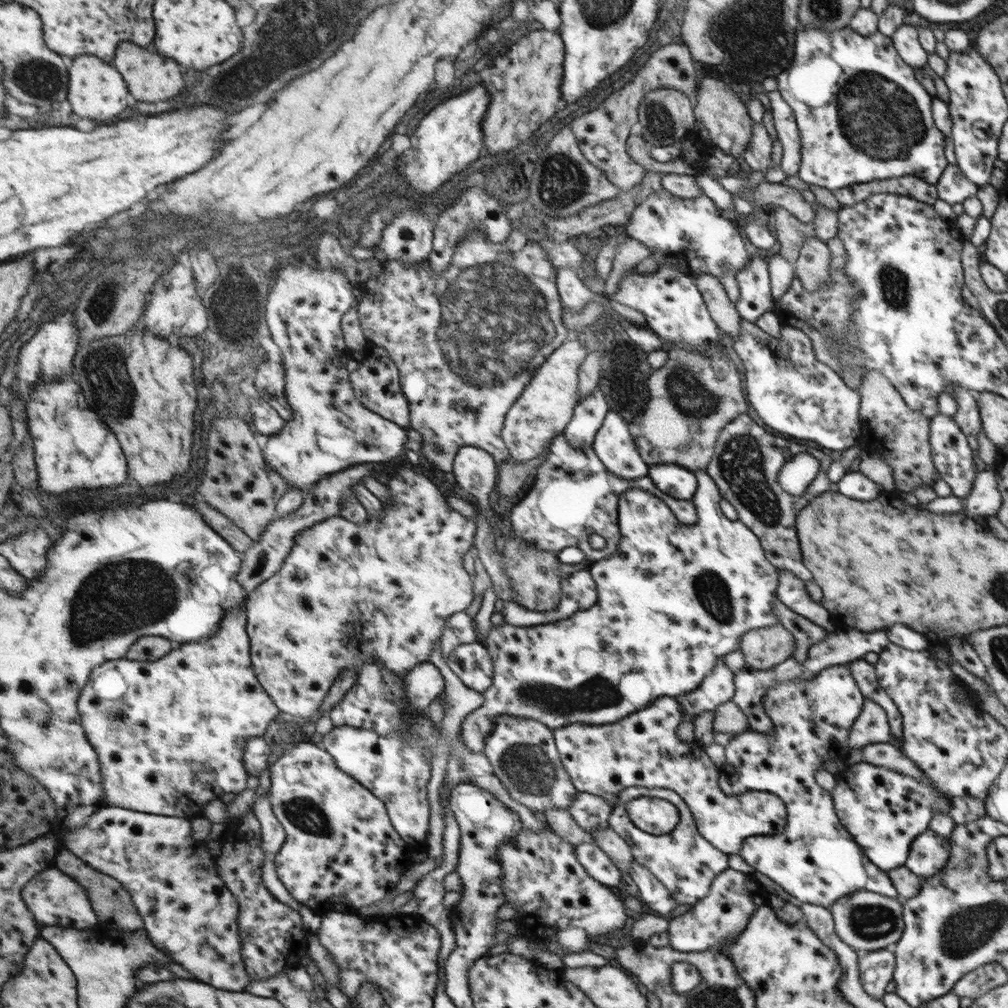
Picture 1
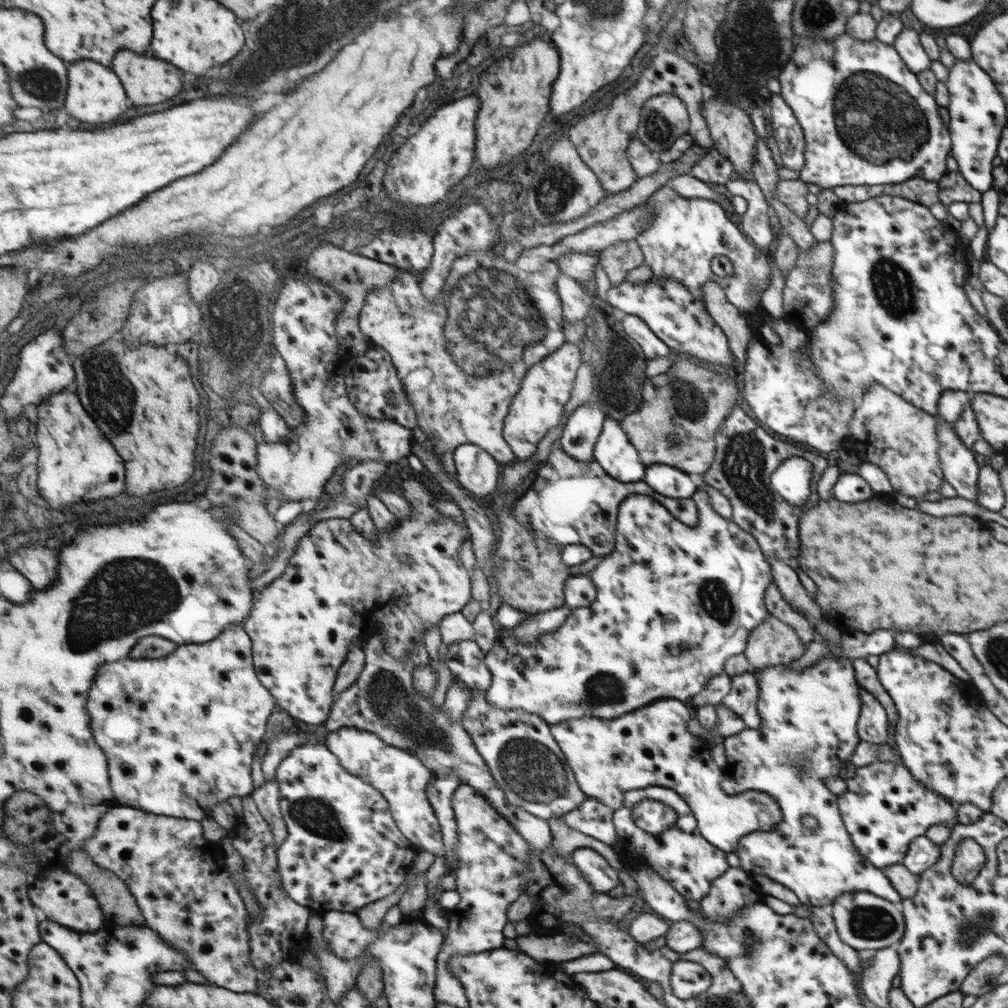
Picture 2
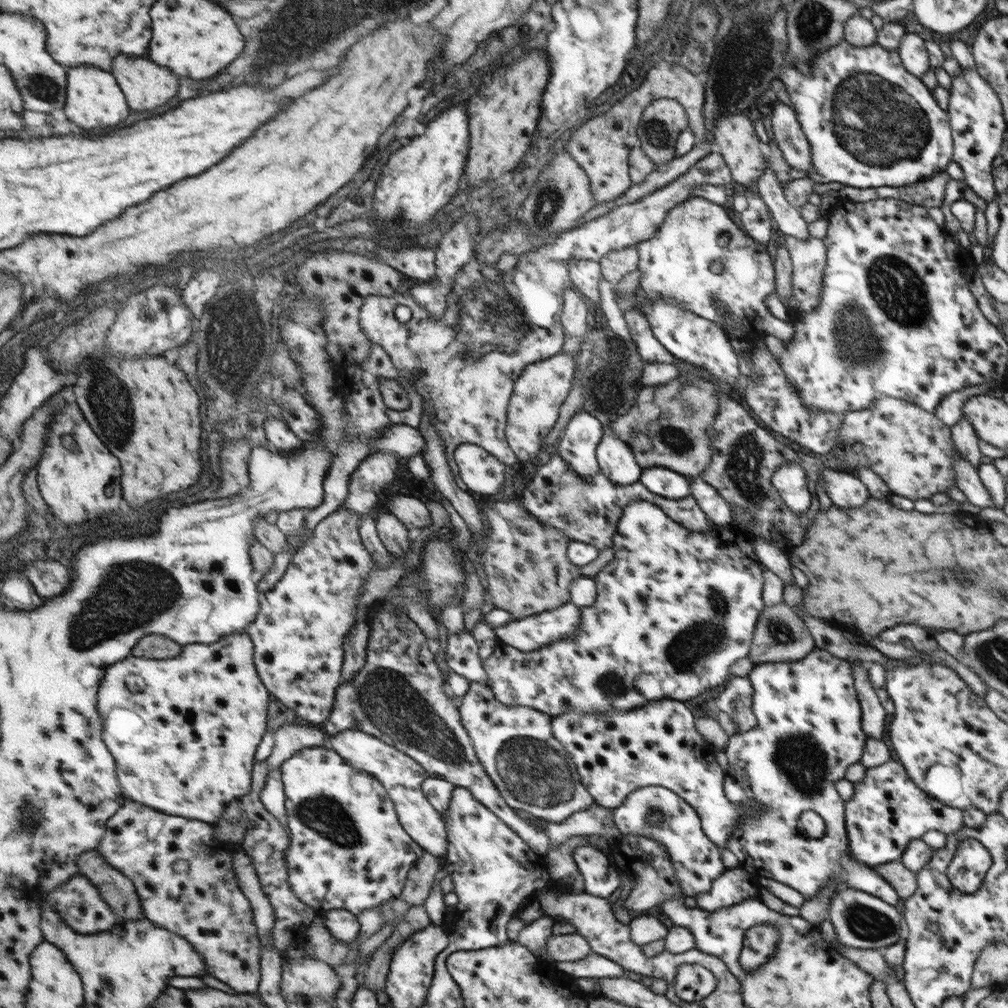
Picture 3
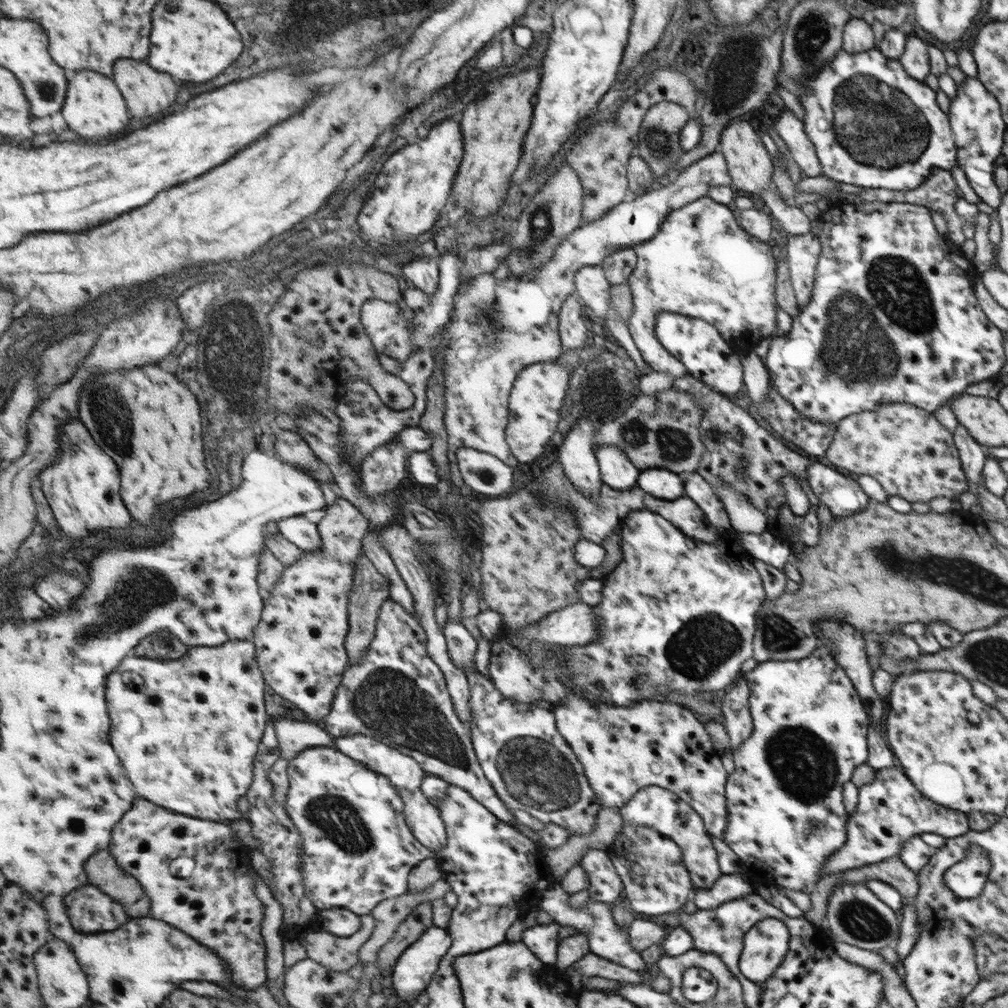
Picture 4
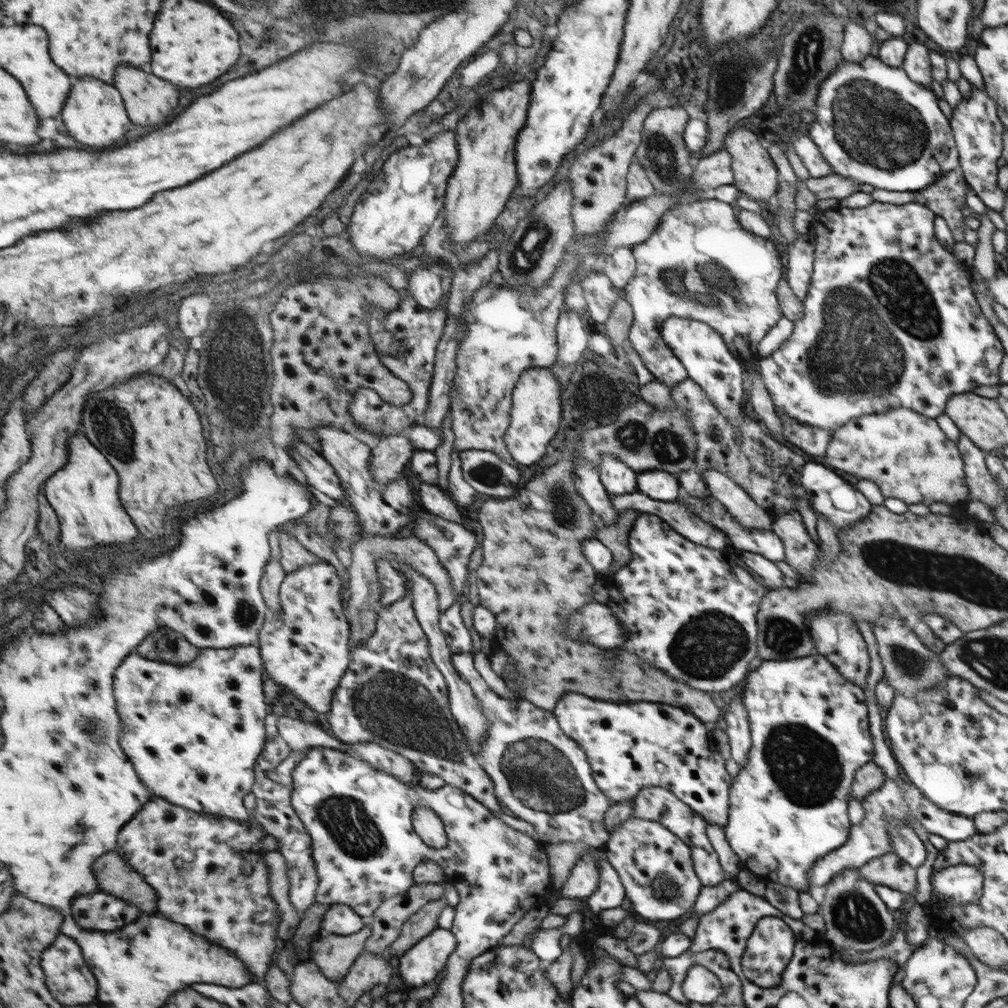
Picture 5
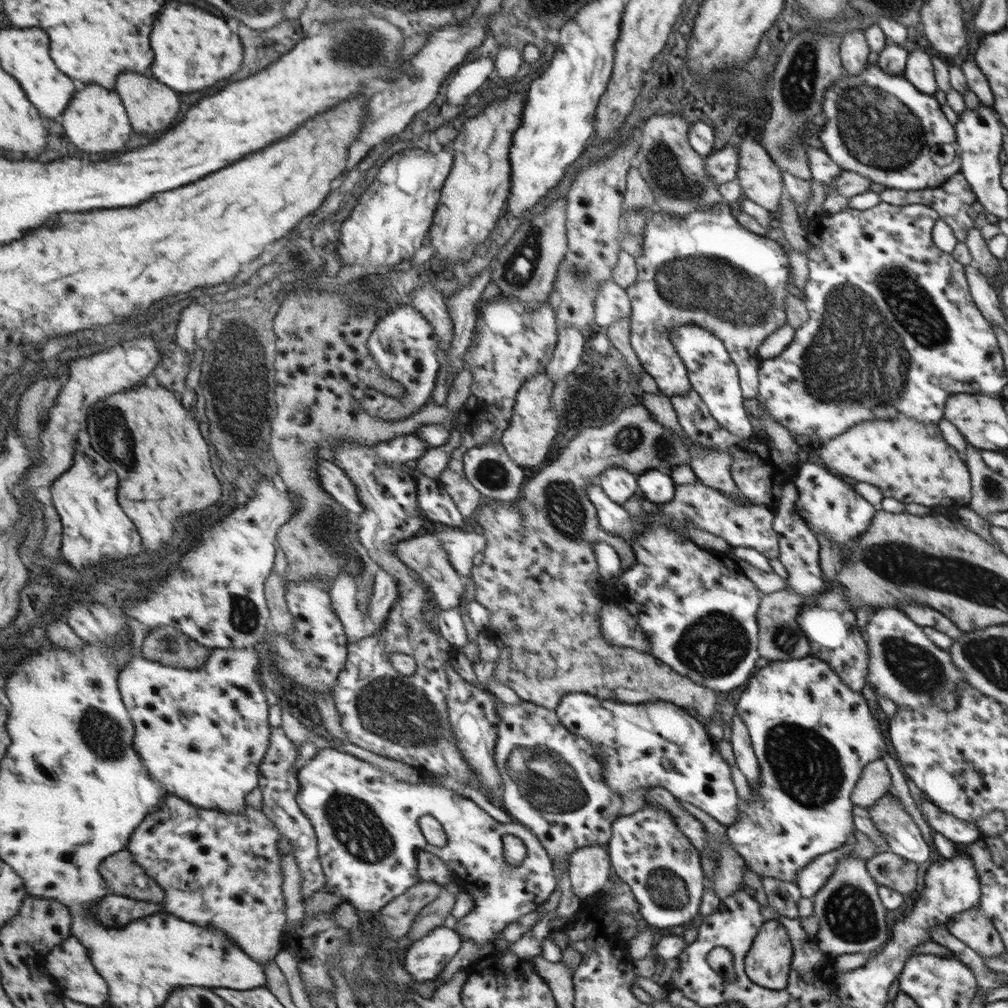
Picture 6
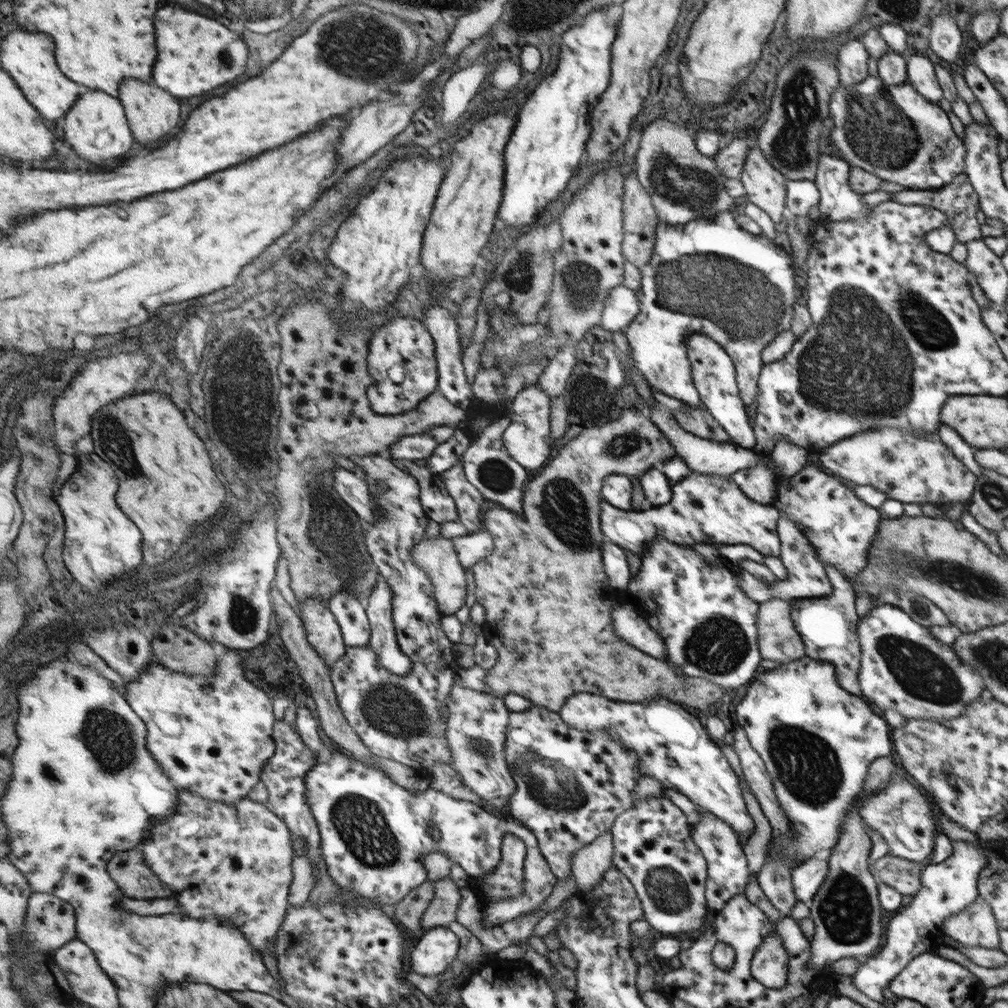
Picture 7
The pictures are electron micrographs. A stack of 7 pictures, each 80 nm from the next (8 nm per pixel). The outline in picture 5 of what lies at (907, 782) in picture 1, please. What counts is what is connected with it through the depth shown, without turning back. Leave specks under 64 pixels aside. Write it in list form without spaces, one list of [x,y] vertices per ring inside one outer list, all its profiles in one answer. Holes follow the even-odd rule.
[[[902,775],[899,776],[899,779],[885,778],[884,783],[876,788],[876,791],[863,797],[860,803],[864,808],[862,822],[851,826],[851,830],[848,832],[848,840],[843,846],[836,848],[835,851],[828,852],[810,868],[806,892],[809,892],[813,886],[823,886],[823,884],[831,882],[831,879],[840,874],[844,868],[858,869],[863,864],[869,863],[870,860],[877,859],[879,856],[892,851],[892,842],[886,829],[890,818],[896,818],[897,824],[901,824],[901,822],[908,824],[909,816],[913,816],[929,834],[936,834],[951,842],[962,841],[976,834],[976,827],[971,818],[937,808],[912,784],[908,784]]]

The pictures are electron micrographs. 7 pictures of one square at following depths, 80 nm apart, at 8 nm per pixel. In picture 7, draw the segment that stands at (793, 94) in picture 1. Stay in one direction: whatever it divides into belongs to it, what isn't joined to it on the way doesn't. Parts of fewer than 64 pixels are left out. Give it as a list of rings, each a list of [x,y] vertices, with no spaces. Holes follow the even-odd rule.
[[[868,75],[865,80],[861,80],[861,82],[855,86],[849,86],[849,88],[839,87],[833,92],[829,108],[831,108],[831,112],[833,112],[833,128],[829,131],[829,141],[833,141],[833,149],[837,151],[837,157],[851,167],[856,166],[869,174],[876,174],[885,182],[893,182],[893,184],[899,184],[899,186],[905,186],[905,188],[908,189],[914,188],[915,190],[935,190],[936,188],[941,188],[944,184],[949,184],[954,176],[964,172],[963,160],[965,160],[965,147],[963,147],[958,136],[955,136],[951,126],[949,126],[949,120],[947,120],[945,112],[941,110],[939,105],[925,100],[915,89],[911,88],[911,85],[908,83],[897,84],[897,86],[885,86],[885,83],[881,82],[879,77],[873,78],[873,76]]]

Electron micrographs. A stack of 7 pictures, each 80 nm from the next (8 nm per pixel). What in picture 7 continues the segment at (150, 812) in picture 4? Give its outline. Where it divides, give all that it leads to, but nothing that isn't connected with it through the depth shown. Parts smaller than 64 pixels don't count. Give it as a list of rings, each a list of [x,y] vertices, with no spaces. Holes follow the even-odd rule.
[[[181,790],[178,800],[178,812],[179,814],[167,817],[162,823],[153,827],[150,835],[144,840],[144,843],[139,849],[142,849],[146,864],[152,867],[153,872],[157,874],[165,884],[168,884],[175,890],[173,898],[176,899],[180,906],[179,912],[191,918],[199,918],[201,920],[204,918],[220,918],[221,920],[234,922],[234,924],[238,926],[238,929],[246,936],[246,939],[261,952],[262,955],[263,952],[268,952],[268,950],[275,951],[278,943],[278,932],[280,932],[282,924],[286,921],[288,910],[291,907],[289,895],[294,877],[292,862],[295,858],[295,852],[293,852],[293,844],[291,844],[291,840],[294,837],[289,830],[288,824],[285,824],[285,821],[277,816],[267,804],[261,804],[260,802],[251,800],[247,796],[241,799],[238,804],[225,804],[224,802],[213,802],[198,794]]]

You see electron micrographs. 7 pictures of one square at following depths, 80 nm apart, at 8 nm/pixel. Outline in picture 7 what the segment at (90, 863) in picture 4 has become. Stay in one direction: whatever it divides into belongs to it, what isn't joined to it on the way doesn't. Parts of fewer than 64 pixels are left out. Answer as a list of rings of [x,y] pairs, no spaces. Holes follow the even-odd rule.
[[[142,849],[118,852],[109,862],[108,871],[124,894],[132,899],[173,898],[175,890],[165,884],[146,864]]]

